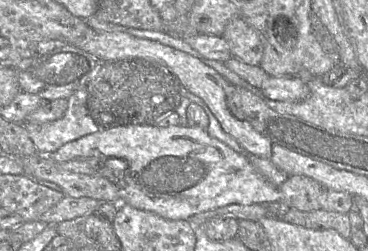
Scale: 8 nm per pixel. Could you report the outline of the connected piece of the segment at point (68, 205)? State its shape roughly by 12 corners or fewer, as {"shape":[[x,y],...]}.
{"shape":[[64,196],[39,221],[47,225],[94,214],[104,201]]}

